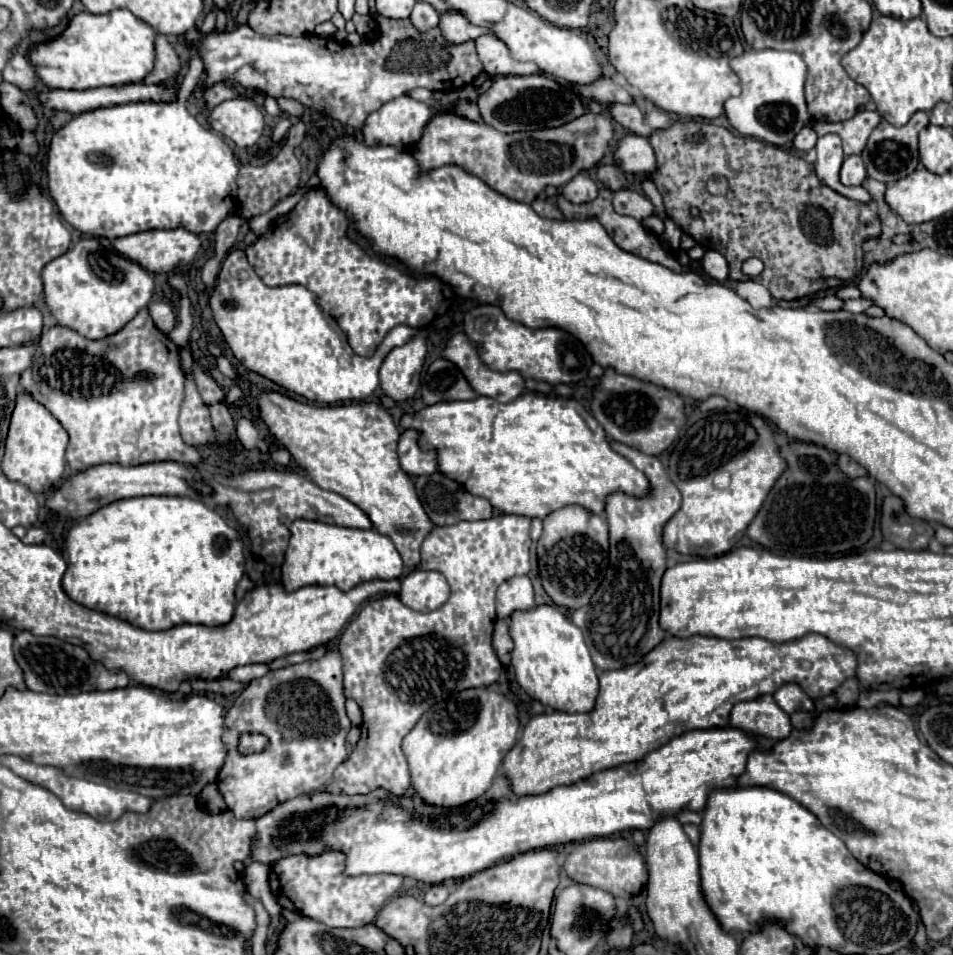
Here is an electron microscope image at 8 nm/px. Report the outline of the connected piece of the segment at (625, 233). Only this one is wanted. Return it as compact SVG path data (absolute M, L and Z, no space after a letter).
M606 187L600 189L600 193L598 193L598 197L594 201L582 203L582 205L574 205L574 203L566 201L564 197L558 197L558 207L562 209L562 213L564 213L566 219L596 219L596 221L600 221L604 225L604 229L608 229L608 235L616 241L616 245L620 249L624 249L628 253L634 253L638 257L644 257L648 261L654 261L658 265L664 265L664 267L668 267L672 271L682 271L682 265L674 259L674 255L670 255L668 251L662 249L658 235L654 235L652 231L648 231L638 219L628 217L628 215L620 215L620 213L616 213L612 209L612 191L610 189L606 189Z

